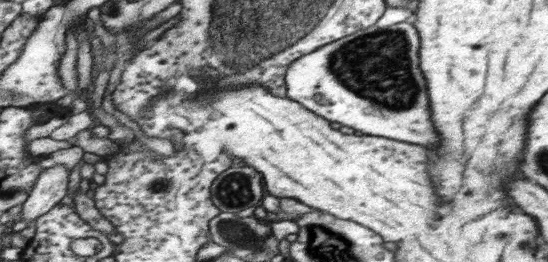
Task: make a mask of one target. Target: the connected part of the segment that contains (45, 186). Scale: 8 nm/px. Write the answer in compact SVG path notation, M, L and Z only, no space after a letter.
M56 165L45 170L35 188L22 204L20 211L24 222L36 221L58 206L68 196L70 171L66 166Z

